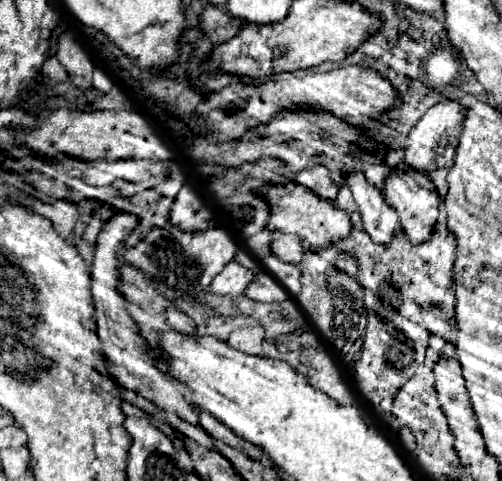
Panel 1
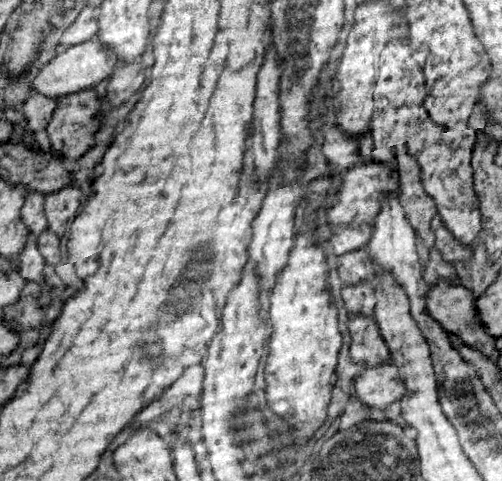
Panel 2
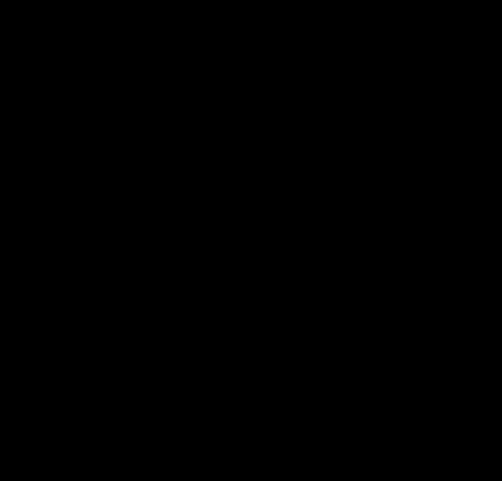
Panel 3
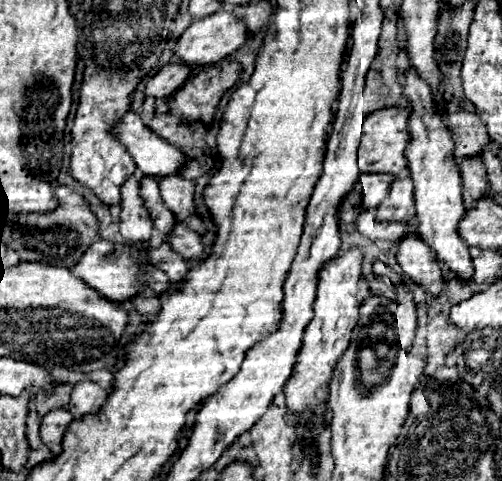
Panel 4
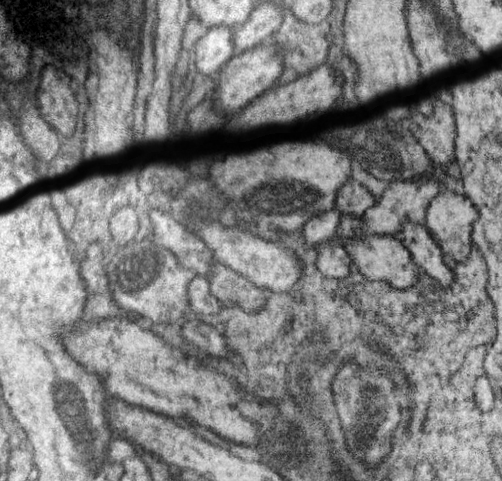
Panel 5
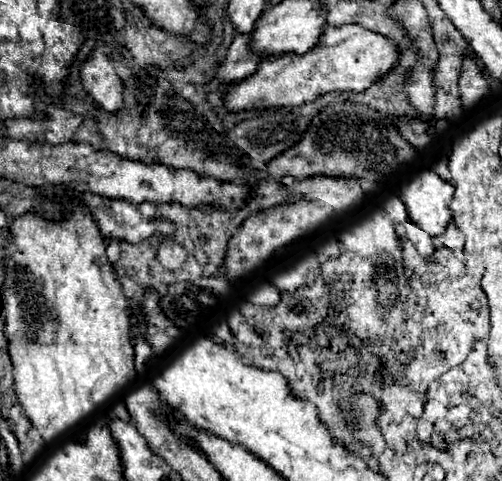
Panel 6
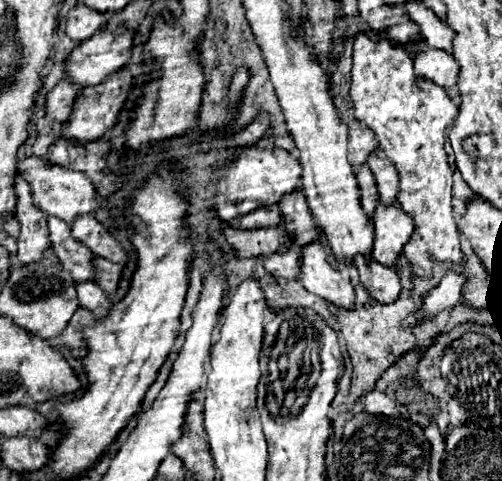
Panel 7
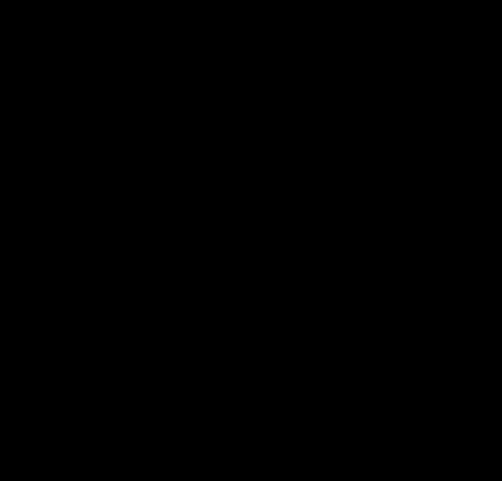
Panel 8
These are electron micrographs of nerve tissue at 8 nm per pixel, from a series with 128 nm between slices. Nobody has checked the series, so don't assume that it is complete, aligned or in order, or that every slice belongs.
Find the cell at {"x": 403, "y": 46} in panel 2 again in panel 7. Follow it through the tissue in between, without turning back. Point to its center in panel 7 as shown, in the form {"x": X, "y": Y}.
{"x": 409, "y": 116}

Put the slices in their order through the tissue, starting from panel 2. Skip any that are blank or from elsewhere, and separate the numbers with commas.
2, 4, 7, 5, 6, 1

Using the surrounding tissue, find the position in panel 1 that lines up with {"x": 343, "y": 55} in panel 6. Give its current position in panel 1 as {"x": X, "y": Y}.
{"x": 290, "y": 30}

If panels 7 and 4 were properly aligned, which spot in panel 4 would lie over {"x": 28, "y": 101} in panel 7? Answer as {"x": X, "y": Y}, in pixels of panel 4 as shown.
{"x": 153, "y": 67}

